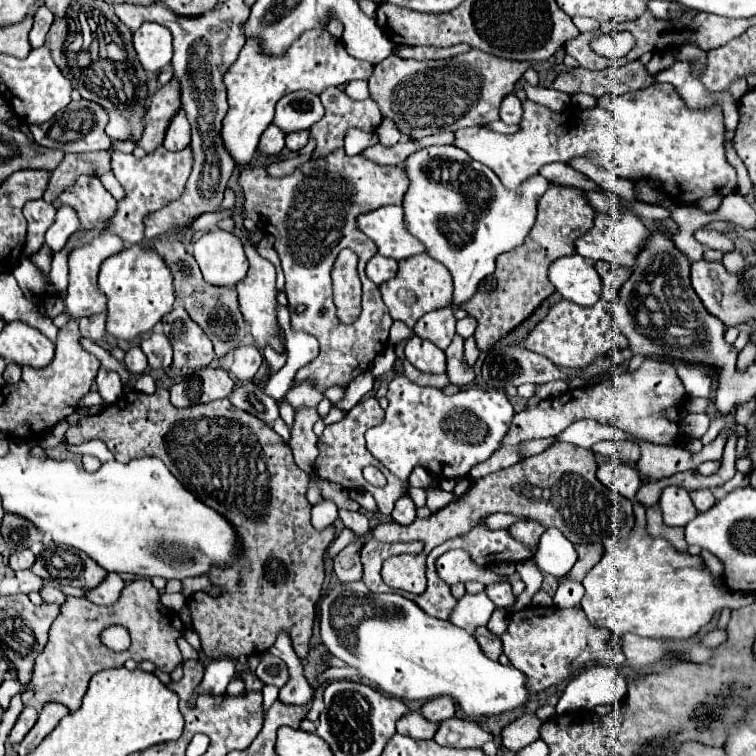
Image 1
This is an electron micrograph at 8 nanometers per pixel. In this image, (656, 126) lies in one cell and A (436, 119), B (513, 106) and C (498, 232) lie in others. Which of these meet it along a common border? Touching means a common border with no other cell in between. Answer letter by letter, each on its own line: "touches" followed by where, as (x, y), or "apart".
A: touches (470, 126)
B: touches (522, 112)
C: touches (492, 170)

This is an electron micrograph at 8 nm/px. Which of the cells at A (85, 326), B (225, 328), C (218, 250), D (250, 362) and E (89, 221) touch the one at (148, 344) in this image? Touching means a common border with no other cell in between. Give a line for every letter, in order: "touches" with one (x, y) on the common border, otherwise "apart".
A: apart
B: apart
C: apart
D: apart
E: apart

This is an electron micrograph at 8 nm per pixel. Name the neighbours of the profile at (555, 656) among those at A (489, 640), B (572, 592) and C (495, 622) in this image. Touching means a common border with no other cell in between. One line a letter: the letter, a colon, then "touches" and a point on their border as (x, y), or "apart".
A: touches (501, 644)
B: touches (564, 608)
C: touches (506, 626)

